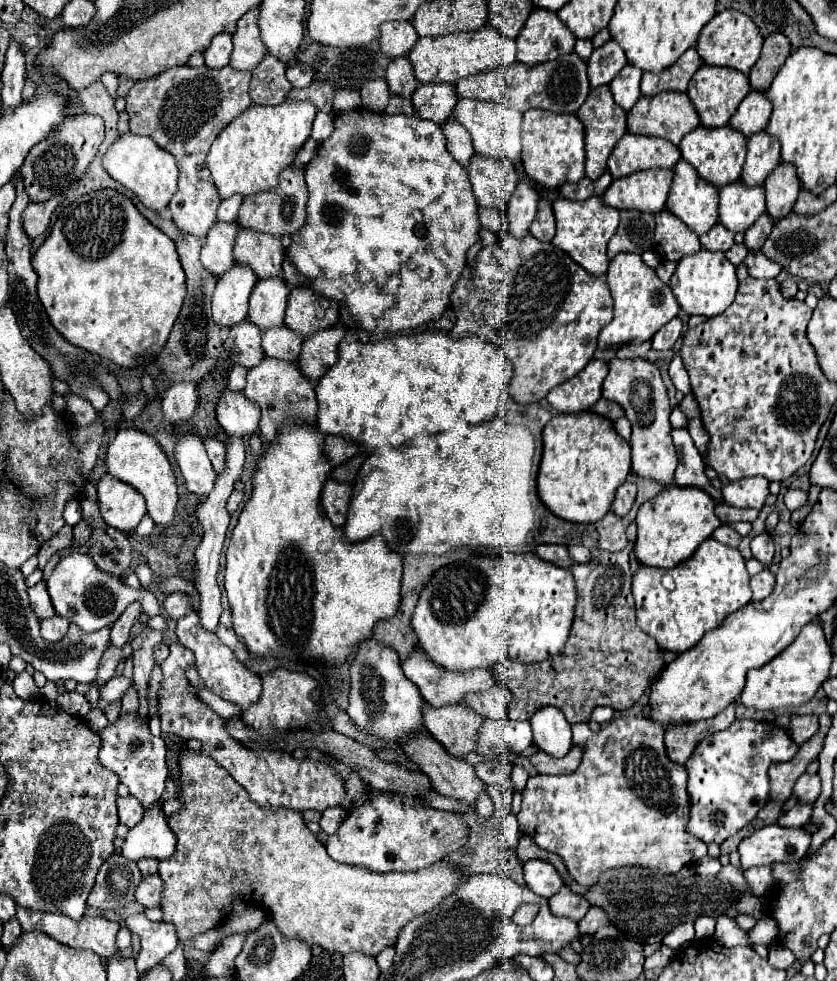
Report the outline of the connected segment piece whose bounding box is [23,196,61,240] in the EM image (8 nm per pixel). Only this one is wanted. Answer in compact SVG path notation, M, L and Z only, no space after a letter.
M55 196L53 200L47 200L45 204L29 204L23 212L23 230L29 236L29 240L35 240L43 236L49 228L49 220L57 204L61 202L61 196Z

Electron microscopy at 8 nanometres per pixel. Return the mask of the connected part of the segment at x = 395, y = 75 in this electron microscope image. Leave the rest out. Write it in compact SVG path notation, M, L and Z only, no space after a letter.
M393 58L391 64L387 66L387 76L385 80L389 82L391 94L399 94L405 98L411 98L411 94L417 88L417 78L413 72L413 66L407 58Z

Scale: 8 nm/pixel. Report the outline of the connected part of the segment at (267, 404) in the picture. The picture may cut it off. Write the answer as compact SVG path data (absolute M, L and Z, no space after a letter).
M265 356L261 360L261 364L257 364L255 368L251 368L247 372L247 386L245 386L243 394L249 396L249 400L253 400L255 404L261 406L259 430L265 436L265 440L273 440L277 436L277 430L287 416L303 420L303 422L315 422L315 414L317 414L315 390L309 384L309 380L301 374L301 370L295 362Z

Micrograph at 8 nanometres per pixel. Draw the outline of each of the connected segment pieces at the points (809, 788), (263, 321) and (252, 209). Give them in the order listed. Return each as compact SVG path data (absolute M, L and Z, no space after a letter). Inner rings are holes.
M805 774L801 776L801 780L797 780L795 788L793 788L793 794L797 796L797 802L799 804L813 804L817 800L817 796L821 794L821 780L819 776L811 776L811 774Z
M283 276L257 280L251 298L249 298L249 318L263 330L283 324L285 308L287 308L289 286Z
M291 164L291 166L287 166L281 172L279 184L275 188L251 194L251 196L247 196L243 200L237 222L243 228L251 228L251 230L267 232L267 234L275 234L275 236L293 234L305 222L305 216L307 216L307 212L305 212L307 198L309 198L309 192L307 192L307 184L305 184L305 170L303 168L295 168Z

